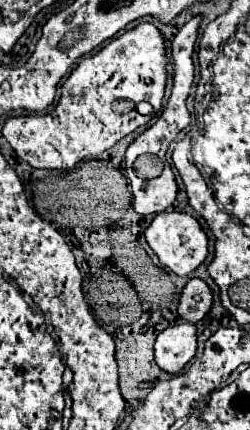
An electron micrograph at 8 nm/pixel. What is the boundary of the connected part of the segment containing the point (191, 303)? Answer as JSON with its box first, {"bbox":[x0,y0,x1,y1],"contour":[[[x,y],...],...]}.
{"bbox":[177,278,213,324],"contour":[[[191,278],[187,286],[181,290],[177,312],[181,320],[195,324],[205,318],[205,314],[211,308],[211,302],[213,302],[213,294],[209,286],[199,278]]]}

